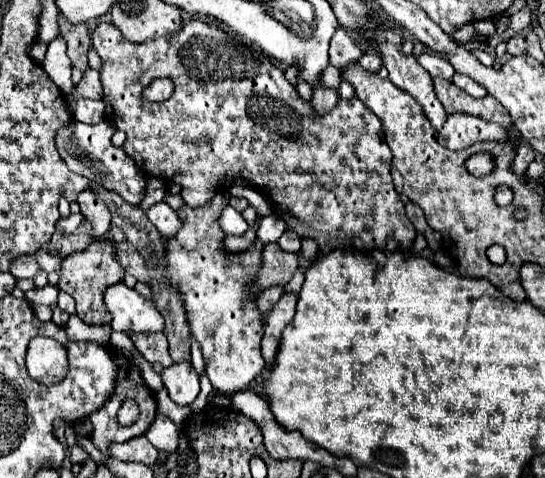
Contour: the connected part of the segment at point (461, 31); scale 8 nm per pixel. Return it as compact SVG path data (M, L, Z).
M467 23L462 25L455 32L455 41L457 43L461 43L461 45L467 45L467 43L471 42L480 42L481 44L487 42L487 38L484 36L479 36L473 26L473 23Z

